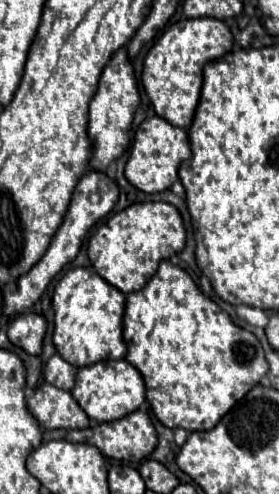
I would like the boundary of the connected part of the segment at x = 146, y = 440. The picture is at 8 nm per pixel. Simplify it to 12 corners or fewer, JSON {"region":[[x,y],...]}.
{"region":[[147,412],[69,430],[105,458],[141,462],[157,446]]}

